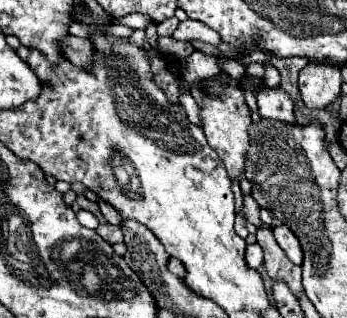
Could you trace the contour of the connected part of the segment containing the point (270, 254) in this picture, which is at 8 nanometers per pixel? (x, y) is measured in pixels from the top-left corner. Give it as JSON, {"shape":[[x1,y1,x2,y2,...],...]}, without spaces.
{"shape":[[271,227,257,229,257,243,261,245,261,249,265,253,265,269,267,269,269,277,275,281,285,281,289,285,289,289,295,295,299,295,303,291,301,267,293,265,289,261,289,257,285,257,285,253,279,249,277,241,273,239]]}

